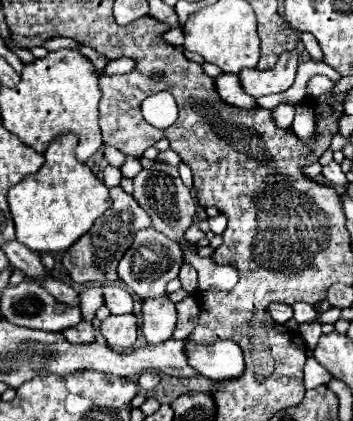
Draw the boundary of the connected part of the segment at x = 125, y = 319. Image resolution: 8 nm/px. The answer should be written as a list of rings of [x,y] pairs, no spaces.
[[[134,314],[122,316],[108,316],[102,322],[102,334],[112,350],[126,350],[132,348],[138,334],[138,324]]]

